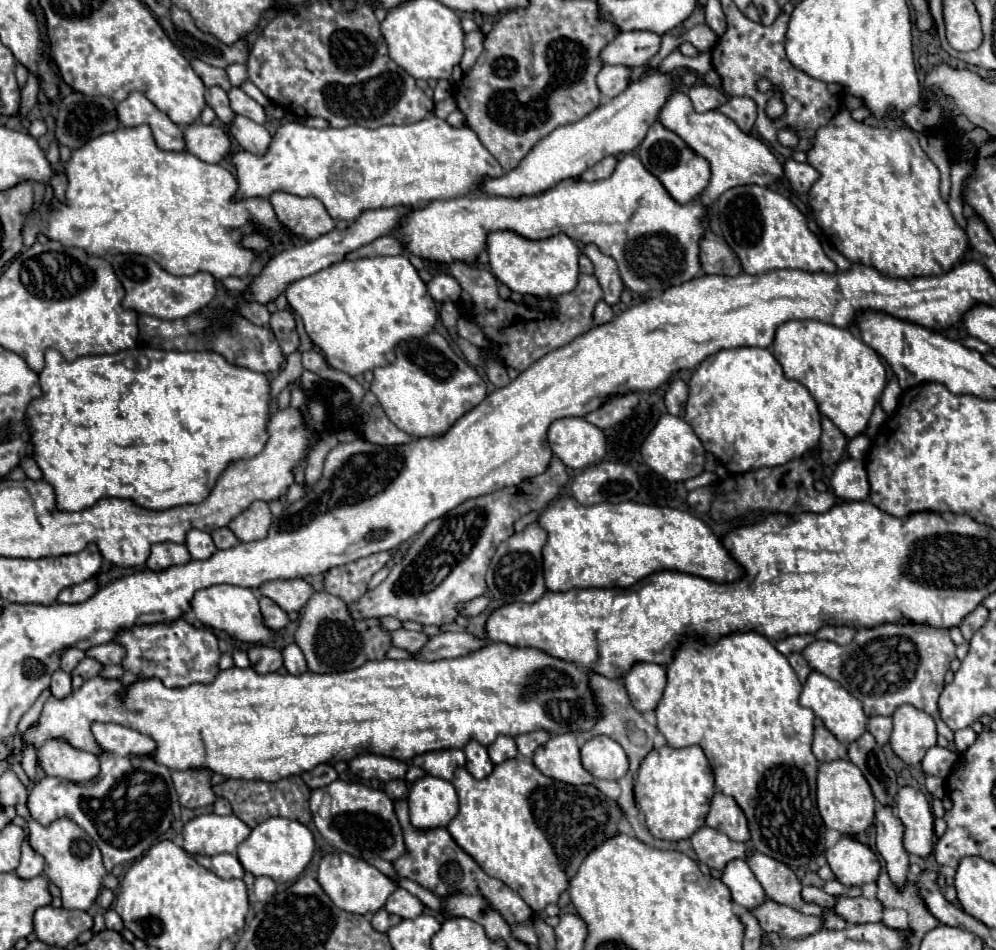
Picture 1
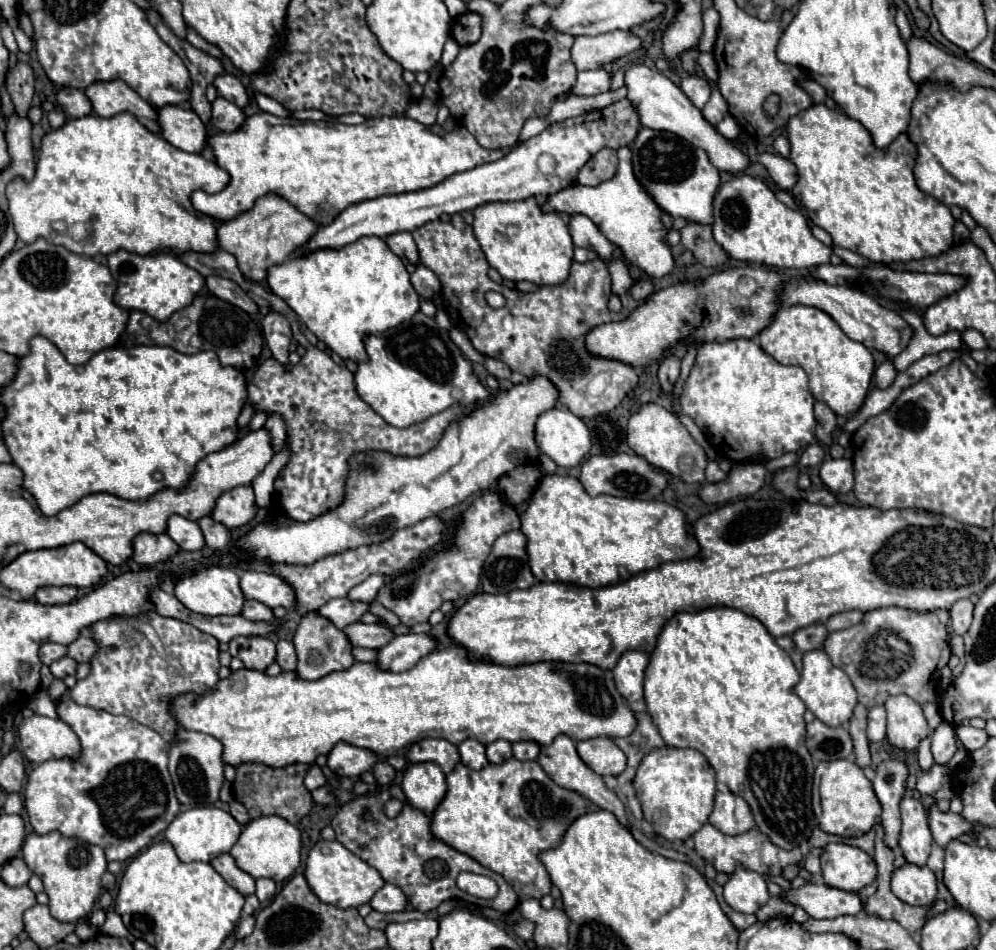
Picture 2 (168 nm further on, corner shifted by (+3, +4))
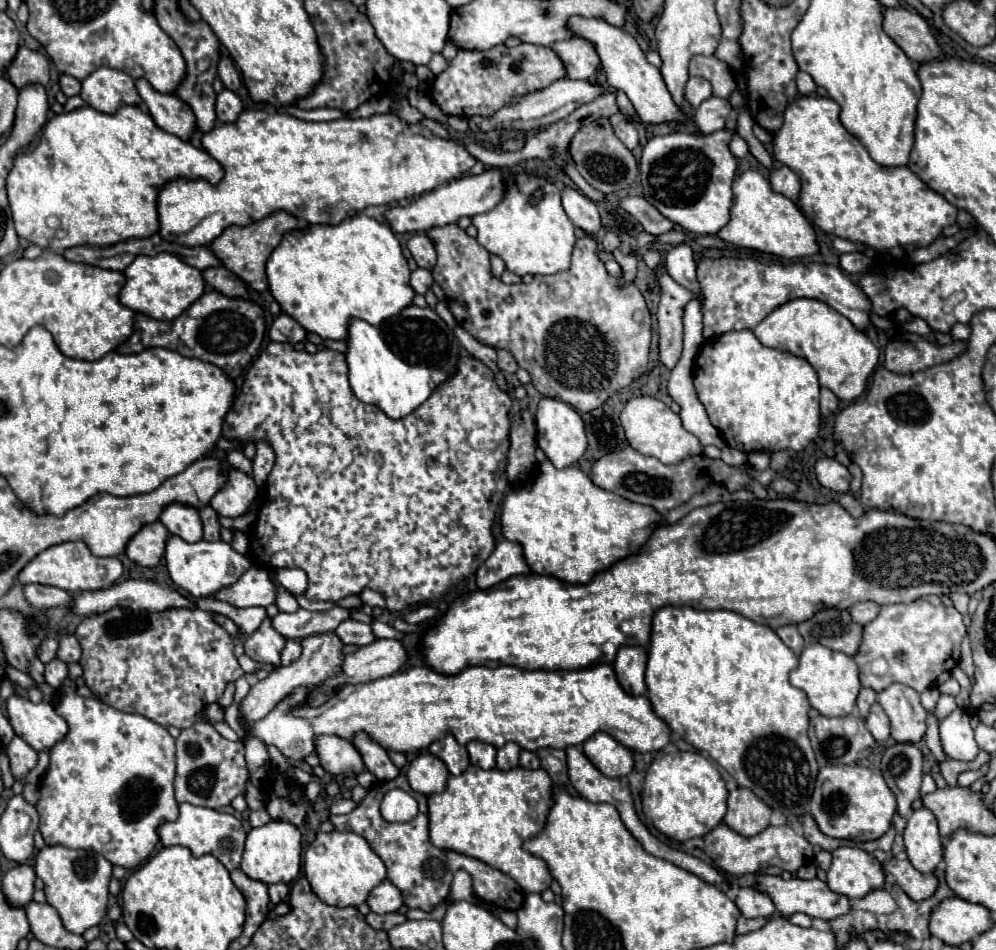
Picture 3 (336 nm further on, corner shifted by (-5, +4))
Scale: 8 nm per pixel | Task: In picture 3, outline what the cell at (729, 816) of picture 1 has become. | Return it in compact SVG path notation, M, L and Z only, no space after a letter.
M737 788L729 792L725 824L743 836L757 836L769 826L771 808L751 790Z

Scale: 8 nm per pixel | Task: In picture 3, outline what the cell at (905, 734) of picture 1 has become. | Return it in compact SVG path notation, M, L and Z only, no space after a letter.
M893 684L877 694L877 702L891 720L893 740L915 744L925 736L927 710L921 706L919 692L905 684Z

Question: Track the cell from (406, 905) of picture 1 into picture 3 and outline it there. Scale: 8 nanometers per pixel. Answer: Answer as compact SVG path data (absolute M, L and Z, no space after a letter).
M383 880L379 886L375 886L367 898L367 904L373 912L377 914L387 914L387 912L397 912L403 908L403 898L401 892L389 882Z

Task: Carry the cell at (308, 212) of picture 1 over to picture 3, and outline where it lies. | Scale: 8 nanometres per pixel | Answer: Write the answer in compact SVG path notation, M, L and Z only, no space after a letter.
M275 212L249 226L229 226L219 238L215 238L209 244L209 248L221 260L221 264L225 268L233 270L249 288L263 292L263 290L267 290L267 276L265 276L267 258L279 246L283 234L289 230L297 230L297 228L299 228L299 222L295 216L291 216L287 212Z

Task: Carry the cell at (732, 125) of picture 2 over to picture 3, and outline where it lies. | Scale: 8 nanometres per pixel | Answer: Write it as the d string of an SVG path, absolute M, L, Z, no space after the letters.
M717 130L707 136L671 132L653 136L639 160L643 196L665 218L693 234L717 234L729 222L731 182L737 172L737 162L727 144L735 132Z

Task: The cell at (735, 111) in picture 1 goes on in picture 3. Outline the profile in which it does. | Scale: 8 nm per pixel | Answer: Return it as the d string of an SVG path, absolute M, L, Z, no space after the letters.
M707 98L695 112L695 122L703 134L717 132L725 126L725 120L731 112L731 104L723 98Z

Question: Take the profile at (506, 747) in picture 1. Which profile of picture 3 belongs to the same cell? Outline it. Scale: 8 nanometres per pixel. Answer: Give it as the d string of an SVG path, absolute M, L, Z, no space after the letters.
M507 742L503 748L497 750L497 768L511 770L519 766L519 754L521 754L521 746L517 746L515 742Z

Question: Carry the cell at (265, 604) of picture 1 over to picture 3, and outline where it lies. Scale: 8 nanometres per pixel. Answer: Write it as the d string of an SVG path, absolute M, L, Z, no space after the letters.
M199 598L197 606L201 610L211 610L215 614L223 614L231 618L239 630L239 640L249 638L259 628L259 624L267 618L265 608L235 608L231 604L225 604L213 598Z

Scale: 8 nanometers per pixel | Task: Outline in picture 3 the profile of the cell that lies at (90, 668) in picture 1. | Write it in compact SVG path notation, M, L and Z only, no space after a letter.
M53 660L49 664L45 664L45 682L53 688L57 688L63 680L67 678L67 664L61 660Z

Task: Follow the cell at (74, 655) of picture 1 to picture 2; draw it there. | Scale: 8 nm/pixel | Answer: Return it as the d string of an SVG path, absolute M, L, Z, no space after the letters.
M47 642L47 644L43 644L41 650L39 650L39 658L41 658L41 662L47 664L47 666L51 666L51 664L57 662L57 660L61 660L65 654L67 654L67 646L55 644L55 642Z

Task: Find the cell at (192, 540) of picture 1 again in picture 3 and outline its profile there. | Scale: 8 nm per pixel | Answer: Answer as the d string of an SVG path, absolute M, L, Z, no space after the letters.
M173 502L163 508L159 516L161 524L171 532L181 536L187 542L197 542L203 538L203 526L197 508Z

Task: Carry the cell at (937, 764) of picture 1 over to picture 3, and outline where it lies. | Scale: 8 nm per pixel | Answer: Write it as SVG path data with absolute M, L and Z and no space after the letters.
M953 710L941 720L941 744L949 758L971 762L979 754L979 746L973 738L973 728L969 726L969 714L965 710Z

